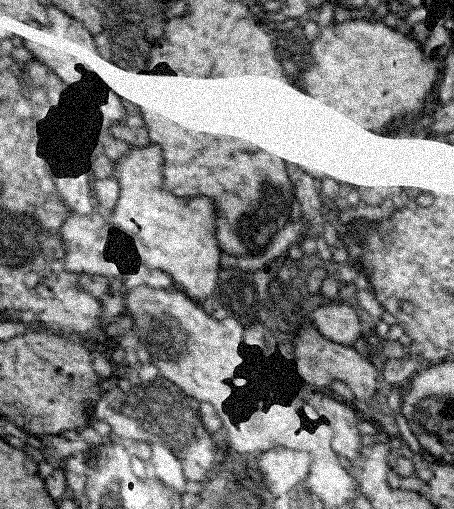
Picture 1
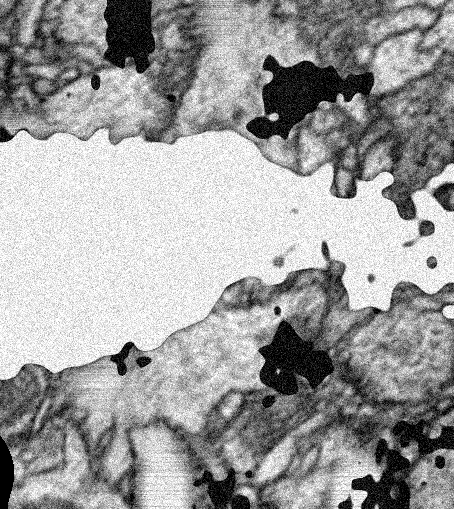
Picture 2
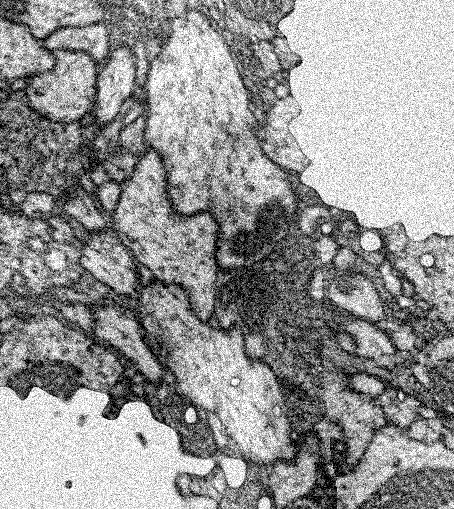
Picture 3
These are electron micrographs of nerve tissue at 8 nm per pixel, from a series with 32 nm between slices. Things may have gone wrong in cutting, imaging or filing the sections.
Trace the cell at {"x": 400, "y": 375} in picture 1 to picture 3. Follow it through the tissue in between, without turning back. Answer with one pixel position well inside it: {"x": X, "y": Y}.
{"x": 405, "y": 336}

